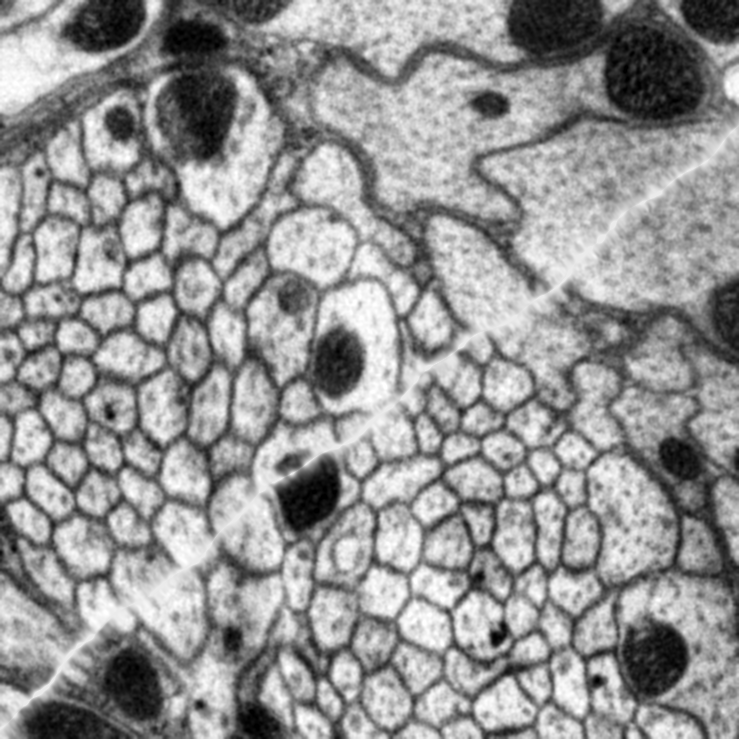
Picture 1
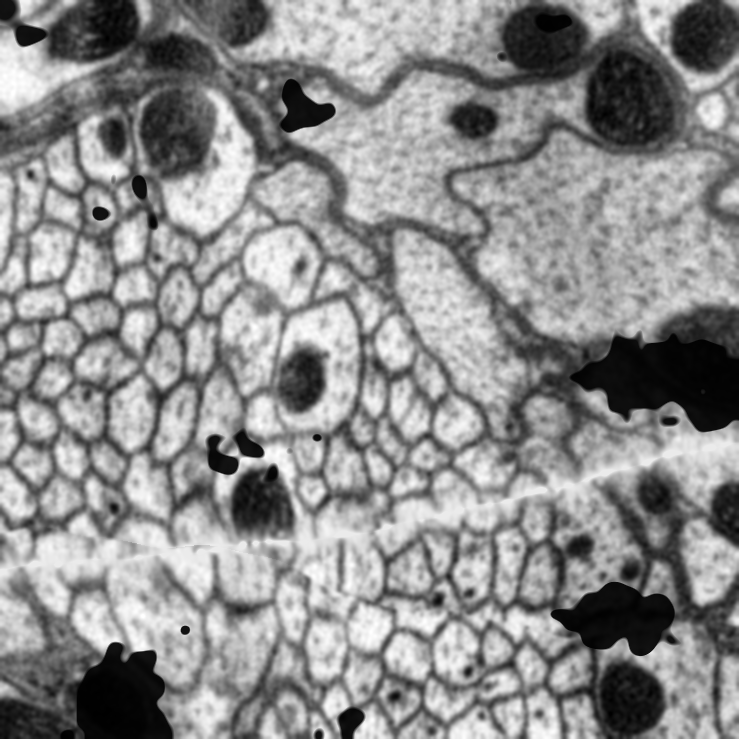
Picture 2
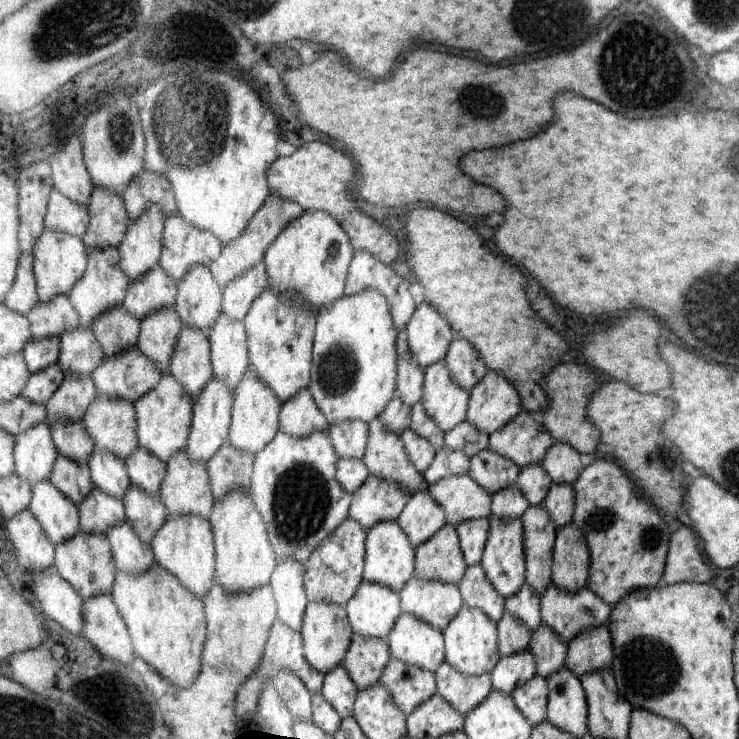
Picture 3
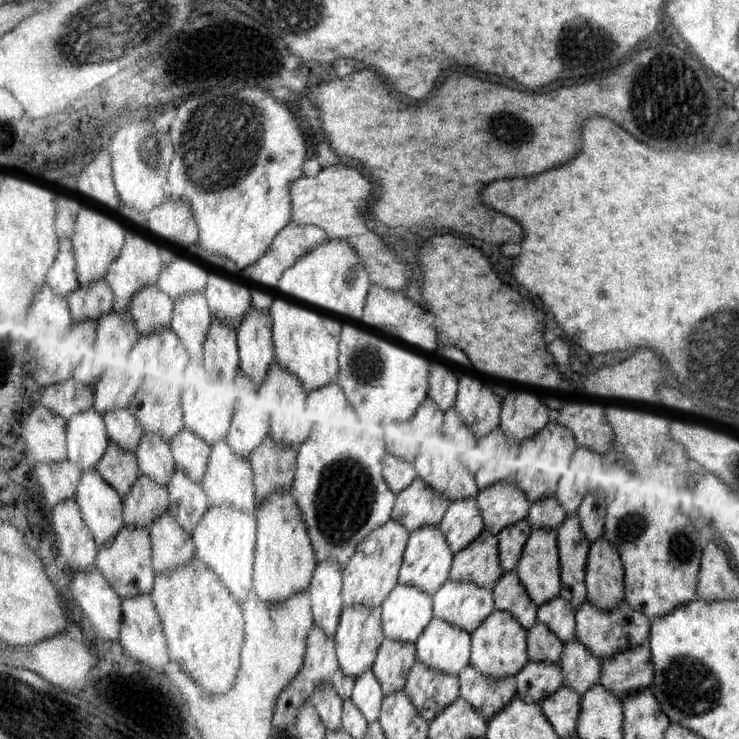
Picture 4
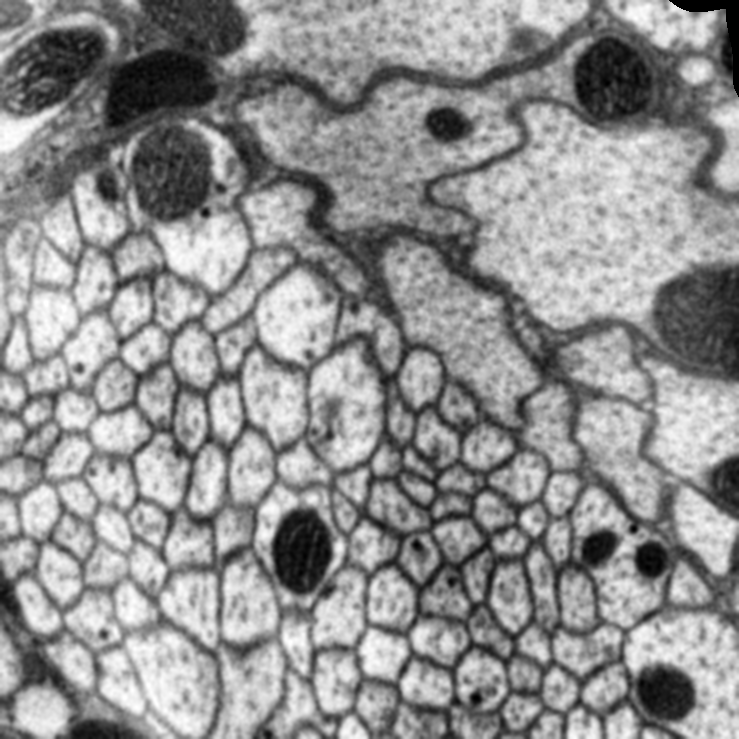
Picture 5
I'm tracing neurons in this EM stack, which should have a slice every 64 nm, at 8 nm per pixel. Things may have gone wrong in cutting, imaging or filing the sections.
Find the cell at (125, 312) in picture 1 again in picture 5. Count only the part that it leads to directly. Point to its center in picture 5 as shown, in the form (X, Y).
(115, 388)

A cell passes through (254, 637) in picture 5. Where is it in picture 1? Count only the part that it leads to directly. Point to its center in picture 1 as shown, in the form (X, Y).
(252, 537)

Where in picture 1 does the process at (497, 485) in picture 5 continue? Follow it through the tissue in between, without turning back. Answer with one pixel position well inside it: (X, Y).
(538, 426)

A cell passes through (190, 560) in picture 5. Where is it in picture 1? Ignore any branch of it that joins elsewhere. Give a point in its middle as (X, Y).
(185, 474)

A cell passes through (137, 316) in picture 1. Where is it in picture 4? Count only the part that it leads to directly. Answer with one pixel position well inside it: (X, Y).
(190, 319)

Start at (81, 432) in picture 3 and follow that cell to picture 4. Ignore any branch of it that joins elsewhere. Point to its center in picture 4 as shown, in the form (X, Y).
(125, 428)

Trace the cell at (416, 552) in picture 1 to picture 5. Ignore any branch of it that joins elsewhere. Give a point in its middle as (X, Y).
(393, 599)

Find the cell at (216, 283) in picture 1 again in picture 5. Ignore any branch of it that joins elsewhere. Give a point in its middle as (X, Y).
(194, 353)

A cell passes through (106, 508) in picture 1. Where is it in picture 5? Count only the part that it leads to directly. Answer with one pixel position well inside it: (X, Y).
(106, 569)

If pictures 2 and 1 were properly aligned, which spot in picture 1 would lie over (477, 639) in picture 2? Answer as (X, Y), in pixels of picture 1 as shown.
(499, 614)

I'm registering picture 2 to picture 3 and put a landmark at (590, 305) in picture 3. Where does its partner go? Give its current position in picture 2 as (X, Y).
(553, 334)

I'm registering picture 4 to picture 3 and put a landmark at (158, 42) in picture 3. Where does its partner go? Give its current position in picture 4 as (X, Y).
(201, 52)

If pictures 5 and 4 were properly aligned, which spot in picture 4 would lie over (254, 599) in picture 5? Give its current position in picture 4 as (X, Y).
(287, 557)

